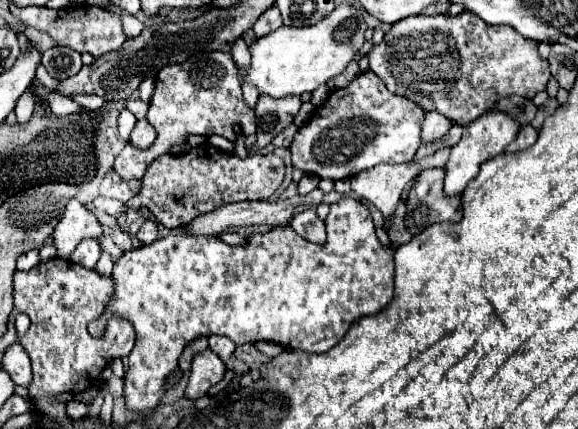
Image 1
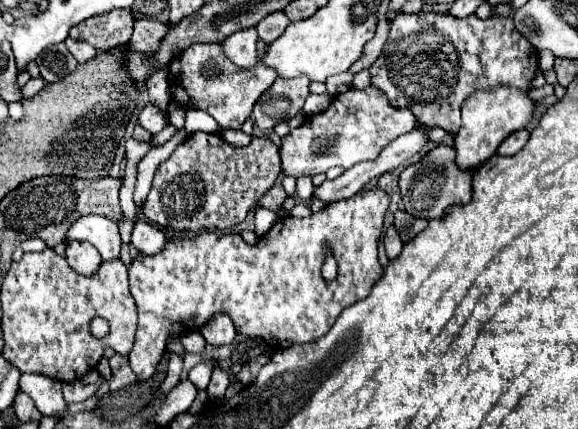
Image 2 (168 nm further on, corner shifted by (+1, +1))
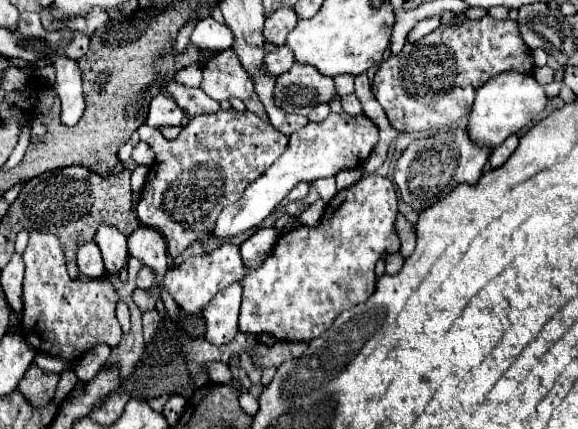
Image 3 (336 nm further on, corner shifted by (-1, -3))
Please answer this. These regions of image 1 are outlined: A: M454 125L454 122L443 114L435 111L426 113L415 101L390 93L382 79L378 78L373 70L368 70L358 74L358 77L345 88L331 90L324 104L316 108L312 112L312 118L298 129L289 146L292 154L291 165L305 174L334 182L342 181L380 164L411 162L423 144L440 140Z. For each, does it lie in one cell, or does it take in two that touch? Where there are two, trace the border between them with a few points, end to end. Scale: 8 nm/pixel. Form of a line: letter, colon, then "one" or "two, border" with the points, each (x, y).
A: two, border (426, 113), (423, 118), (420, 134), (423, 143)

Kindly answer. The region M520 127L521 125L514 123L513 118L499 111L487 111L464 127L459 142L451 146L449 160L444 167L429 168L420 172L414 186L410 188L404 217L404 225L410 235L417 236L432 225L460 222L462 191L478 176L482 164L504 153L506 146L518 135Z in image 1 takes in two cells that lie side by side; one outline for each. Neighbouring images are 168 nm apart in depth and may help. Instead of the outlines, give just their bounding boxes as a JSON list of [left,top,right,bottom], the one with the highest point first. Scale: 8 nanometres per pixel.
[[443,111,521,197],[404,168,461,236]]

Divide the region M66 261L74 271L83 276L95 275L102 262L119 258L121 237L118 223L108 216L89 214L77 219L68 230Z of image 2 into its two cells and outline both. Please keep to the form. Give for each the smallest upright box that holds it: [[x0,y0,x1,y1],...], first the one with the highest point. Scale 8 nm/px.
[[66,214,122,262],[66,240,102,276]]

